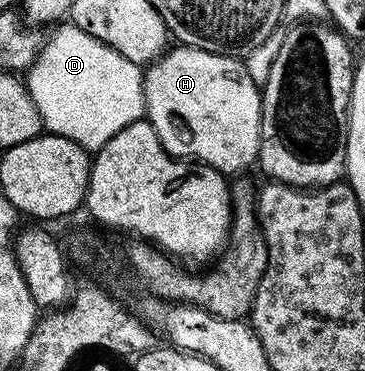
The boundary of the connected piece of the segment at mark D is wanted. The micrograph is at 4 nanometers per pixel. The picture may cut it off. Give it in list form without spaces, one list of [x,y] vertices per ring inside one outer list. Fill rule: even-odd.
[[[74,24],[63,25],[58,27],[60,30],[52,38],[48,37],[44,41],[35,63],[26,71],[26,88],[32,96],[37,112],[40,113],[44,127],[50,133],[65,136],[84,146],[88,152],[98,152],[111,137],[121,132],[121,128],[144,117],[143,74],[140,67],[125,60],[125,56],[121,56],[101,40],[89,36]]]

